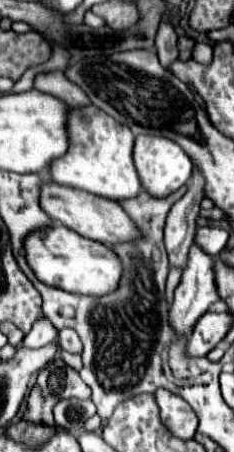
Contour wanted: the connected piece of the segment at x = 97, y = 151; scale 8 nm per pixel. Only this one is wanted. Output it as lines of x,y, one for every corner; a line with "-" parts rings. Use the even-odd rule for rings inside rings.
96,106
70,108
68,136
70,136
68,152
54,160
54,164
50,166
50,176
54,182
84,192
92,192
110,200
134,198
138,196
138,192
142,192
142,182
132,162
134,134
130,132
128,126
118,124
116,120
112,120
112,116
98,110

